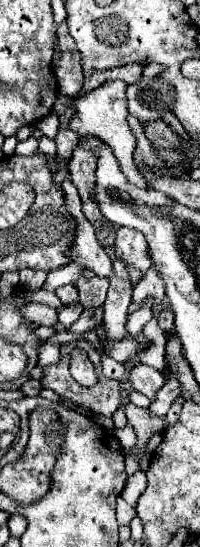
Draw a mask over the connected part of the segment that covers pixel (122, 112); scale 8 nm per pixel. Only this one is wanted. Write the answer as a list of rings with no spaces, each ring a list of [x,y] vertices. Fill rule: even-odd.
[[[110,80],[102,86],[98,86],[96,90],[84,94],[84,96],[78,96],[74,100],[74,106],[76,106],[76,116],[72,118],[70,122],[70,128],[78,134],[92,134],[92,136],[98,136],[102,140],[106,140],[106,144],[114,150],[114,156],[118,158],[120,162],[120,168],[122,172],[126,172],[128,180],[132,184],[136,184],[138,188],[146,188],[144,180],[138,176],[136,172],[136,166],[132,164],[132,152],[136,148],[136,138],[134,138],[134,132],[128,124],[128,108],[126,108],[126,82],[122,80]]]

